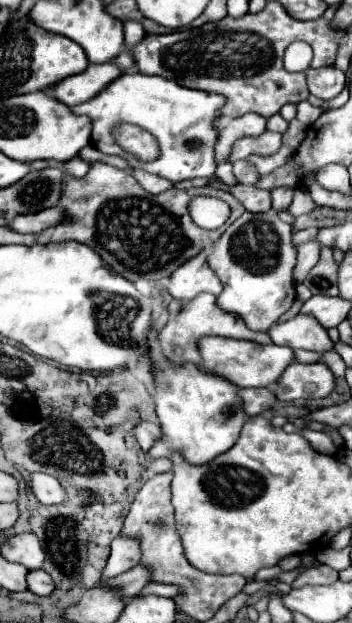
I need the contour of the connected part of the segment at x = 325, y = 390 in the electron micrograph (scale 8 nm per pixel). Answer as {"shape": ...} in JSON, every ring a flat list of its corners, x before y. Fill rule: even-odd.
{"shape":[[290,363,272,391,278,401,296,401,296,399,320,399,334,389,334,375,324,363]]}

